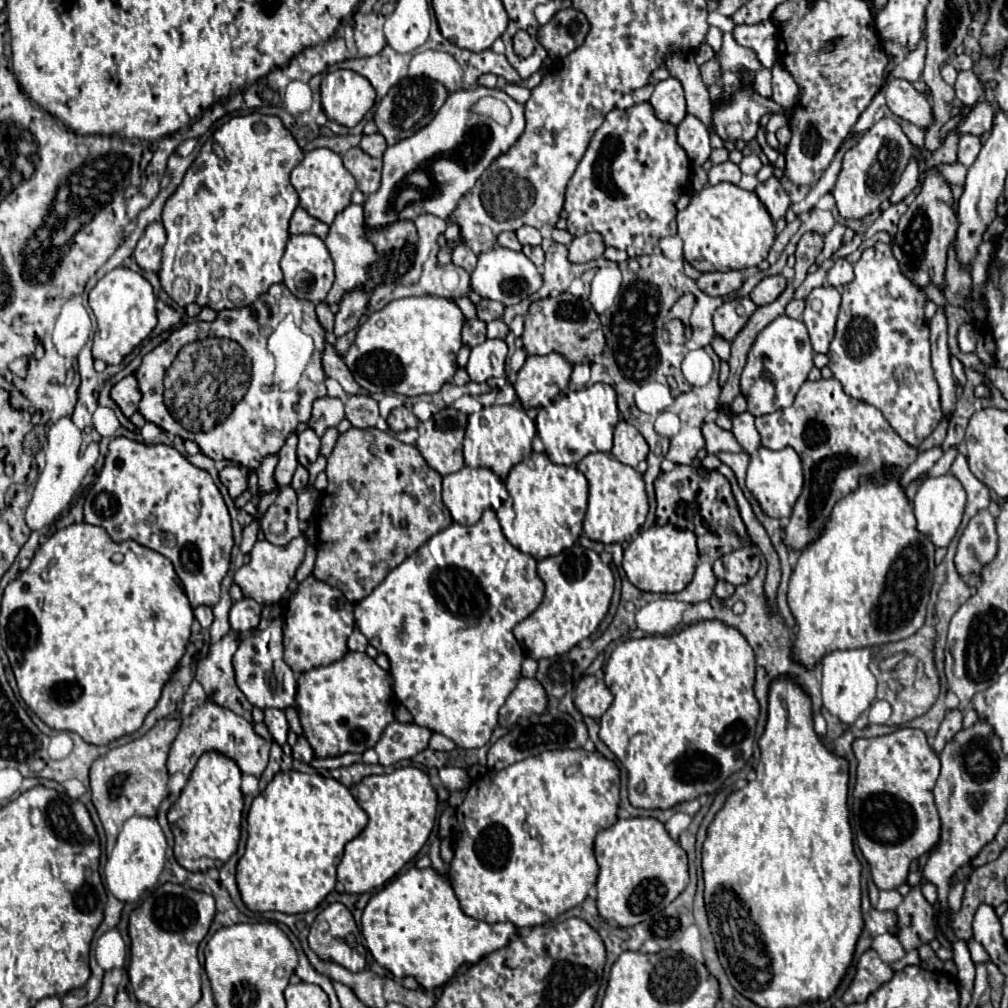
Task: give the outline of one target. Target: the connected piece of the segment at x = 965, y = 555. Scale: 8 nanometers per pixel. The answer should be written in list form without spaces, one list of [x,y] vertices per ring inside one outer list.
[[[989,510],[977,512],[967,528],[963,530],[957,554],[955,554],[955,568],[959,576],[979,574],[983,566],[991,564],[997,556],[997,524],[995,516]]]

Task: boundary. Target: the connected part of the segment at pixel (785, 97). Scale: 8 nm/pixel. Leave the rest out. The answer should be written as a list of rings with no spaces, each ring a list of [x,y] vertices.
[[[783,64],[773,66],[773,92],[775,100],[783,104],[783,108],[793,108],[799,104],[799,86]]]

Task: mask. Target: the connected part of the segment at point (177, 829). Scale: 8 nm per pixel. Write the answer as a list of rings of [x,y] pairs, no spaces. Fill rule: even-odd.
[[[217,752],[203,754],[193,768],[187,786],[171,806],[167,820],[175,836],[175,858],[189,872],[207,872],[209,868],[221,868],[229,856],[237,852],[241,838],[241,770],[231,758]]]

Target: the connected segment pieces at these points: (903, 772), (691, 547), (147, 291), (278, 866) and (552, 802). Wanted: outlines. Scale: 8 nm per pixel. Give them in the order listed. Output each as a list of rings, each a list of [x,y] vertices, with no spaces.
[[[897,728],[877,738],[857,738],[853,752],[859,762],[853,790],[857,842],[869,862],[875,886],[879,890],[895,890],[905,884],[911,862],[919,860],[939,842],[941,822],[933,802],[939,758],[917,728]]]
[[[651,526],[647,530],[641,530],[625,548],[623,570],[629,582],[643,592],[673,594],[681,592],[693,580],[697,558],[699,552],[693,532],[673,526]]]
[[[115,268],[107,272],[89,292],[89,306],[97,318],[97,332],[93,338],[93,356],[105,364],[121,364],[121,360],[145,340],[157,324],[155,294],[151,284],[129,268]]]
[[[279,772],[261,792],[247,816],[247,846],[245,854],[237,864],[237,886],[241,888],[241,898],[245,906],[253,912],[277,910],[283,914],[311,912],[319,902],[335,888],[337,866],[343,856],[343,848],[351,842],[367,824],[365,812],[359,808],[351,790],[337,782],[335,778],[325,778],[321,774],[303,772]]]
[[[583,748],[565,750],[565,752],[541,752],[541,756],[525,758],[525,760],[511,764],[503,770],[489,770],[485,776],[481,776],[479,780],[475,780],[469,786],[469,792],[467,792],[463,804],[457,808],[457,818],[459,818],[457,830],[459,832],[457,832],[455,856],[449,864],[449,882],[455,890],[461,910],[471,918],[485,920],[489,924],[511,922],[511,924],[515,924],[515,928],[531,928],[531,926],[539,926],[549,920],[555,920],[559,914],[581,904],[587,898],[587,892],[595,886],[597,872],[599,872],[595,854],[593,854],[593,840],[601,830],[607,830],[617,822],[617,808],[619,808],[619,770],[611,760],[607,760],[599,752],[585,752]]]

